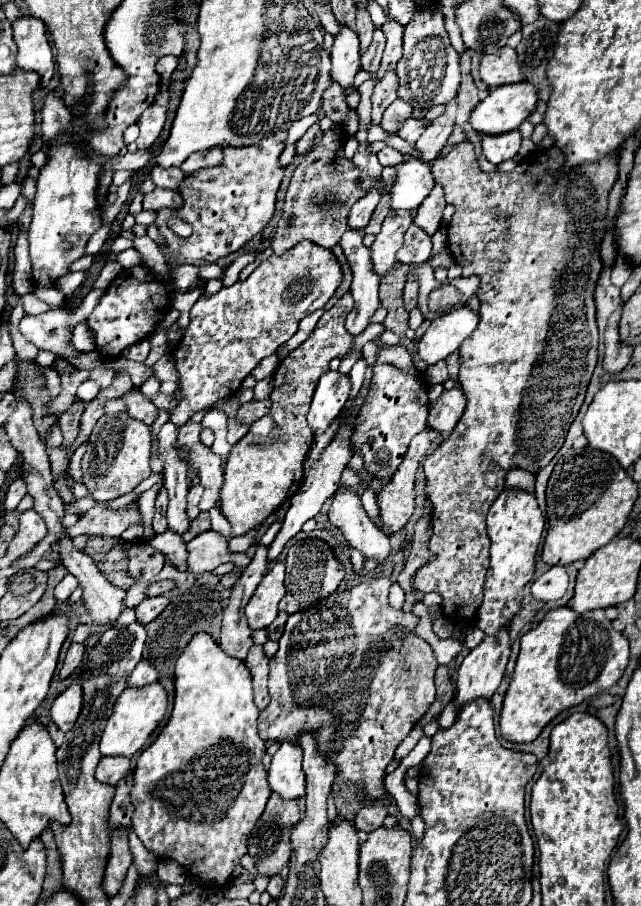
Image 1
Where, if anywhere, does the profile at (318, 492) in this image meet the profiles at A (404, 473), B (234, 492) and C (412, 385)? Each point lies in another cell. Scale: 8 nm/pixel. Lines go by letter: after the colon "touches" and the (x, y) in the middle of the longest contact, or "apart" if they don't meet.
A: apart
B: touches (298, 489)
C: touches (352, 432)

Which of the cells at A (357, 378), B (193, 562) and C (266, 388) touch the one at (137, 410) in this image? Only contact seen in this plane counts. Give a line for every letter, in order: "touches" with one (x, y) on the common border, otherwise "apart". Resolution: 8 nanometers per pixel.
A: apart
B: apart
C: apart

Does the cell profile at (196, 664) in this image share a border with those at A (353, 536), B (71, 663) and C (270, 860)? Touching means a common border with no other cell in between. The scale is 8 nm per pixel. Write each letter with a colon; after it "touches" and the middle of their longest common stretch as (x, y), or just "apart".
A: apart
B: apart
C: touches (255, 823)

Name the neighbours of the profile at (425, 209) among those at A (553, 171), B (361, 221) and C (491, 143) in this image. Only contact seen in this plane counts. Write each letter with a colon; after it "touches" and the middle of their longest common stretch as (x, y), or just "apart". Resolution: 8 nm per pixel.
A: touches (443, 192)
B: apart
C: apart

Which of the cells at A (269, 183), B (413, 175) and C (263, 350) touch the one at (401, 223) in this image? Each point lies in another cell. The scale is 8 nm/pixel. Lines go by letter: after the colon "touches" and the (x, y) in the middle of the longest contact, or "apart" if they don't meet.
A: apart
B: touches (401, 208)
C: apart

